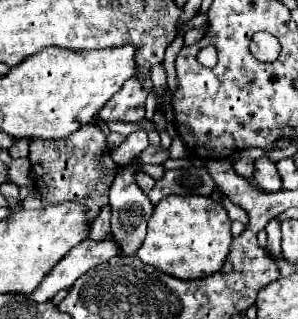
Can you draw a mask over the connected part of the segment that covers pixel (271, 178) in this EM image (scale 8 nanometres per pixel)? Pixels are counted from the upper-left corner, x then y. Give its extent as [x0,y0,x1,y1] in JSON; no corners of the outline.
[254,158,282,192]

